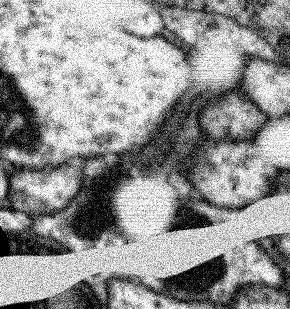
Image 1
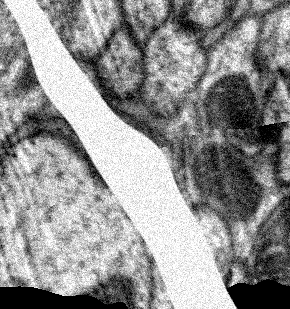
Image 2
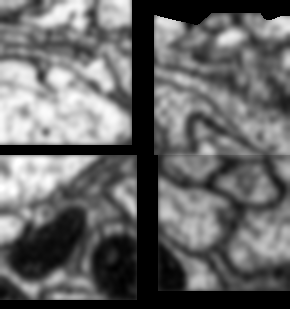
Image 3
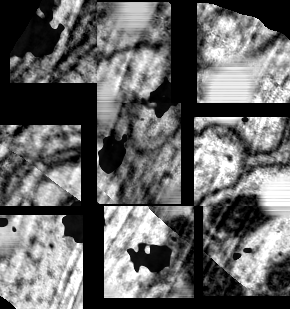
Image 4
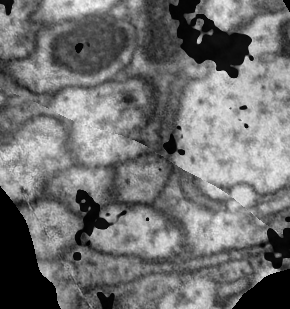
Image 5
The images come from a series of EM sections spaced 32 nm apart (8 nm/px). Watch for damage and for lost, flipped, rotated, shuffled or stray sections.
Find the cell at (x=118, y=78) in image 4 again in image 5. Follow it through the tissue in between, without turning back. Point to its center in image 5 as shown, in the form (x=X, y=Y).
(x=142, y=230)

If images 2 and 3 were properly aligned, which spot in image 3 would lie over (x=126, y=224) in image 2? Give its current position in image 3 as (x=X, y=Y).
(x=51, y=182)

